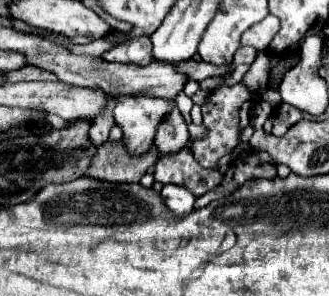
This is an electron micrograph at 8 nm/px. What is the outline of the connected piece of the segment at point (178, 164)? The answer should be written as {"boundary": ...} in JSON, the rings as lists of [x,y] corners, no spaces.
{"boundary":[[[185,147],[179,153],[161,157],[157,161],[155,181],[163,183],[163,185],[173,183],[173,185],[187,187],[197,197],[201,197],[207,191],[215,189],[223,181],[223,175],[221,175],[219,169],[199,167],[199,163],[195,163],[189,147]]]}

